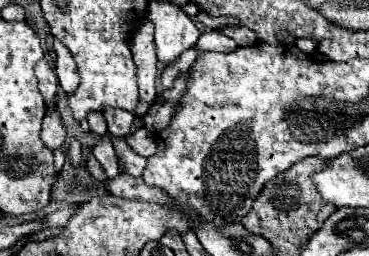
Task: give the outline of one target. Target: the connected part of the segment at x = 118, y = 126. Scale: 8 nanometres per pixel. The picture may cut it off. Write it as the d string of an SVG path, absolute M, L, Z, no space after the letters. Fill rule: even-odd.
M105 108L103 116L105 116L109 132L113 136L125 136L125 134L129 134L129 128L131 128L131 124L135 120L135 116L131 112L117 110L117 108Z

